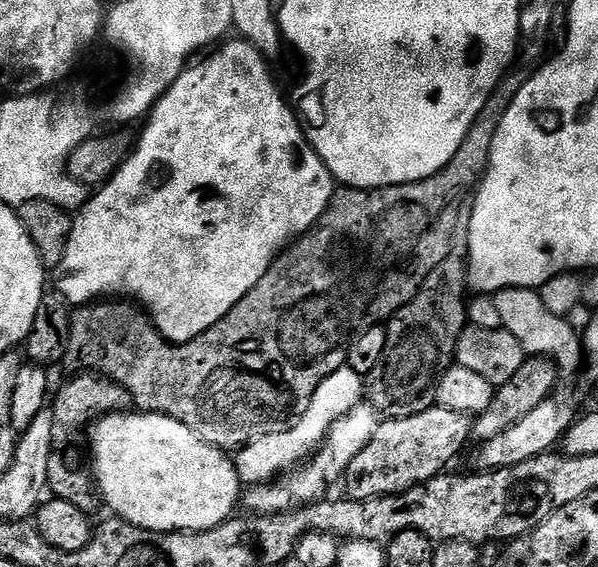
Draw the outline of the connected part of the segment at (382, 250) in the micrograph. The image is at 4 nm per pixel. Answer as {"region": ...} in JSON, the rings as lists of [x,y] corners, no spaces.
{"region":[[[515,72],[509,73],[501,81],[495,92],[486,100],[480,117],[468,129],[468,134],[462,140],[458,152],[454,152],[454,156],[448,161],[448,165],[443,166],[434,176],[430,176],[426,180],[402,184],[401,186],[383,186],[380,190],[337,189],[336,193],[332,195],[331,204],[326,208],[324,215],[317,220],[316,225],[308,233],[303,234],[301,238],[297,238],[272,263],[271,268],[266,272],[266,276],[262,276],[262,280],[258,280],[258,284],[254,284],[254,288],[250,288],[250,292],[246,292],[246,296],[242,296],[242,300],[238,300],[235,308],[225,318],[218,320],[218,324],[214,324],[209,330],[202,332],[202,336],[183,344],[170,342],[160,335],[155,321],[143,309],[137,308],[124,300],[100,300],[95,304],[79,307],[73,313],[72,335],[68,341],[67,357],[69,359],[73,358],[80,365],[80,368],[85,371],[106,374],[109,378],[121,382],[131,392],[133,403],[141,411],[165,414],[167,418],[177,418],[179,422],[196,431],[205,442],[209,442],[211,446],[216,446],[219,450],[225,452],[239,451],[242,444],[251,442],[253,438],[258,438],[261,434],[273,433],[277,428],[302,417],[310,408],[310,404],[314,400],[314,392],[318,392],[322,380],[329,378],[335,370],[345,369],[353,340],[359,338],[370,327],[379,326],[391,320],[419,292],[424,281],[430,276],[430,272],[434,272],[434,268],[438,268],[438,264],[442,264],[442,260],[446,260],[446,256],[452,251],[454,245],[452,237],[456,234],[456,225],[460,222],[460,213],[463,210],[465,213],[466,203],[473,197],[474,191],[479,187],[481,178],[484,177],[488,170],[494,136],[502,124],[502,116],[506,116],[514,96],[518,96],[518,92],[523,88],[525,81],[525,75],[515,74]]]}

